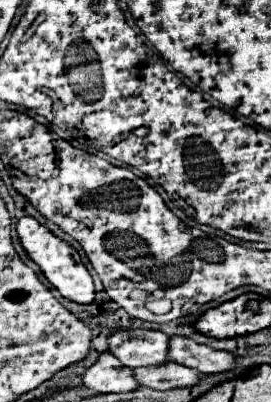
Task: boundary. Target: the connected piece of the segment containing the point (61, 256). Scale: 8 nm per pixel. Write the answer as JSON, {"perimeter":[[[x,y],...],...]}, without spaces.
{"perimeter":[[[23,216],[17,222],[17,234],[19,234],[19,242],[21,242],[23,250],[27,252],[27,256],[41,268],[45,278],[53,284],[55,290],[59,290],[59,294],[63,298],[77,302],[77,304],[91,304],[95,300],[93,278],[87,272],[87,268],[83,266],[75,248],[71,248],[67,242],[63,242],[61,238],[51,234],[43,224],[39,224],[35,218],[29,218],[29,216]]]}

